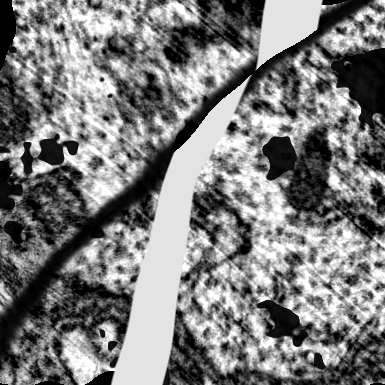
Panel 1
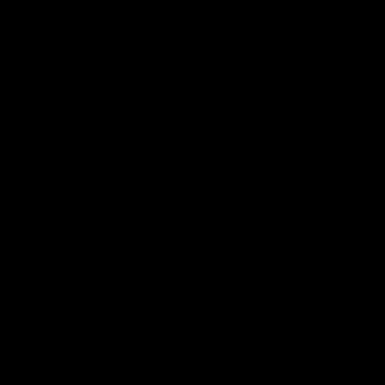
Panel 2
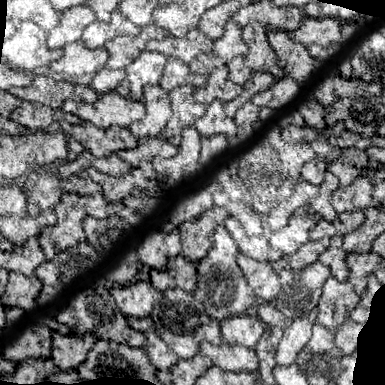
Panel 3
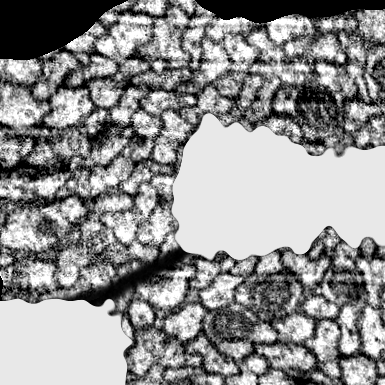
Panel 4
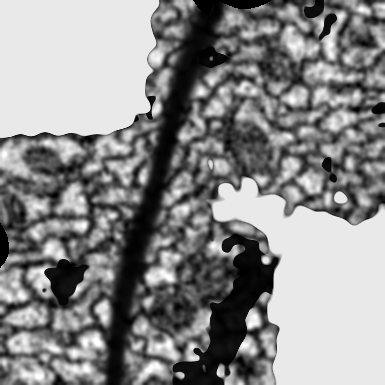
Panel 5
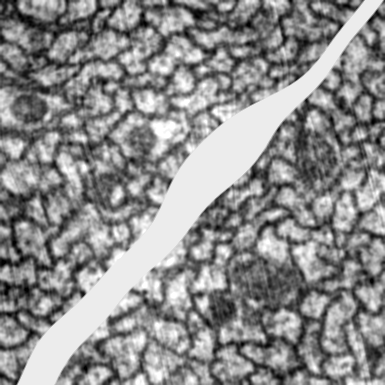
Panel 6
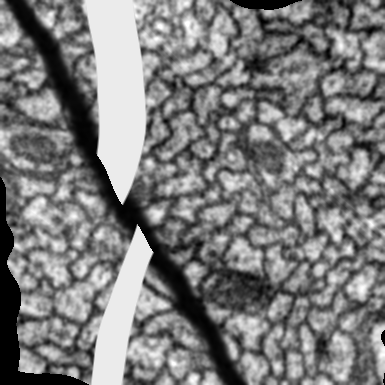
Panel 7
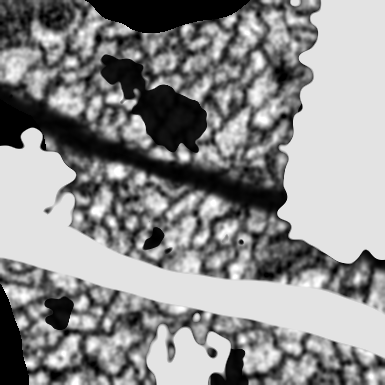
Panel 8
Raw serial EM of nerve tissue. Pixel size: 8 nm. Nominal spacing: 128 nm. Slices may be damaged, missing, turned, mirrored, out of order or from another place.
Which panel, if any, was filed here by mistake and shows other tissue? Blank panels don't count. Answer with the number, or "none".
1

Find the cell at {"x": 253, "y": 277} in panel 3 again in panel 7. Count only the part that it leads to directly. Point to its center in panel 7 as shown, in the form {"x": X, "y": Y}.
{"x": 279, "y": 271}

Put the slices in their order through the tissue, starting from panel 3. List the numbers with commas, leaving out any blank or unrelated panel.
3, 4, 5, 6, 7, 8

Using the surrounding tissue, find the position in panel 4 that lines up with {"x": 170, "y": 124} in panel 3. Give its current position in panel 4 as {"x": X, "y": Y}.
{"x": 164, "y": 143}

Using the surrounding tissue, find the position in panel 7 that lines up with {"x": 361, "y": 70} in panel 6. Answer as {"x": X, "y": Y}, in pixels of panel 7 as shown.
{"x": 318, "y": 73}

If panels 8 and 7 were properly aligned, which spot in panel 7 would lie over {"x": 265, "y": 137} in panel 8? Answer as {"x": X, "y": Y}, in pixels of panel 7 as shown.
{"x": 234, "y": 112}

